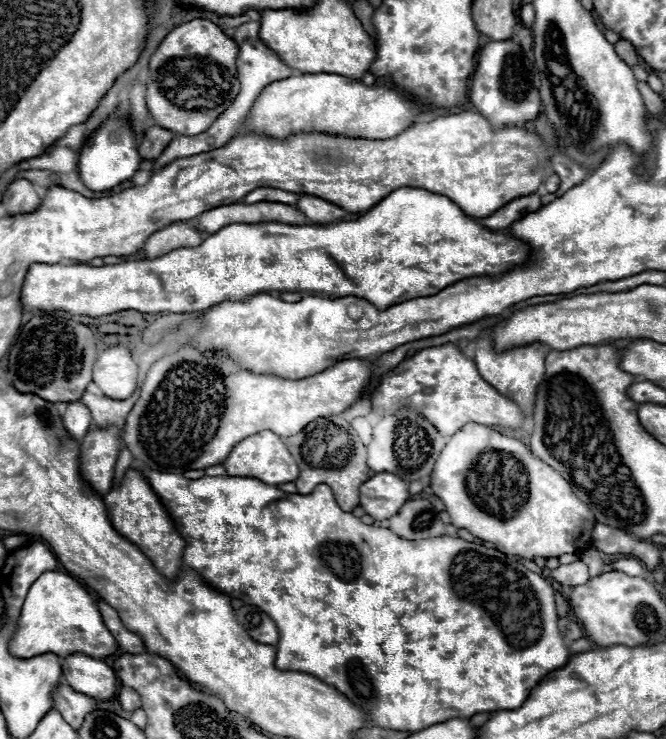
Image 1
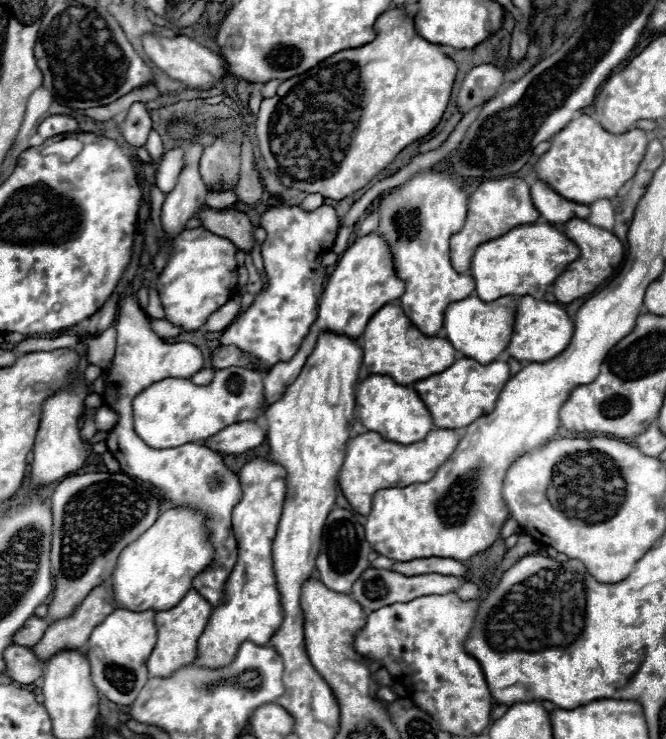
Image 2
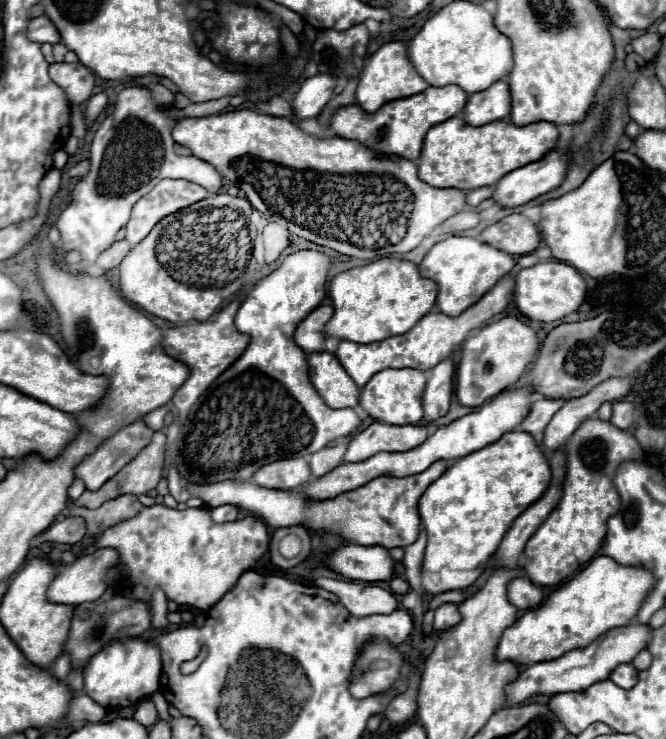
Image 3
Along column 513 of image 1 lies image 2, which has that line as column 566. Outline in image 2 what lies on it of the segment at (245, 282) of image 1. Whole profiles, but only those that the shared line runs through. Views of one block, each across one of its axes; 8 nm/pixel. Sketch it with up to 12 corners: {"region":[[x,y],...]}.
{"region":[[548,222],[476,248],[476,296],[544,296],[578,256]]}

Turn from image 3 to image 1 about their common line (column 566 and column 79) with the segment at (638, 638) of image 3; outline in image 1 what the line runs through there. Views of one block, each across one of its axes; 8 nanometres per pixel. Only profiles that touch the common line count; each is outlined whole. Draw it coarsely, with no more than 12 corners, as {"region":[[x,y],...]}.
{"region":[[80,652],[62,658],[68,686],[110,700],[116,674],[106,662]]}

